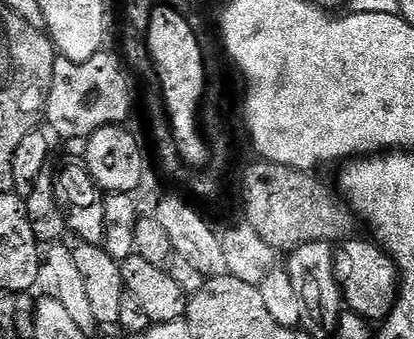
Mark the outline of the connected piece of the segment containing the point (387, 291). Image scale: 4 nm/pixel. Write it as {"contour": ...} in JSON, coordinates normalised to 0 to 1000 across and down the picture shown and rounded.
{"contour":[[[843,702],[809,723],[802,746],[804,805],[838,917],[891,950],[923,950],[947,920],[961,882],[961,805],[937,746],[896,705]]]}

